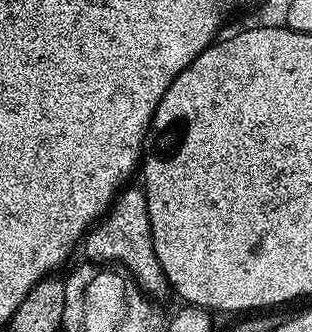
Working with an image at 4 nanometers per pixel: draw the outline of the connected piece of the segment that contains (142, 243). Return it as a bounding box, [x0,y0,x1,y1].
[82,184,169,300]

